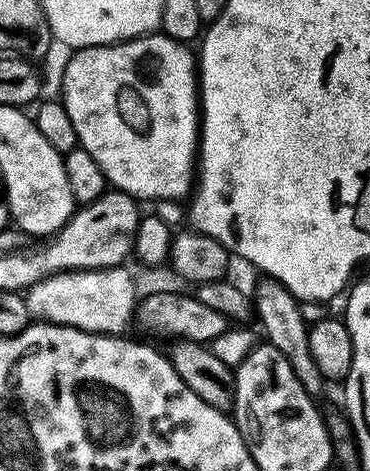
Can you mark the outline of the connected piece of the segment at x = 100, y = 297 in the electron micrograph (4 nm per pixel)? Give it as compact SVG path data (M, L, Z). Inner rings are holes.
M126 265L97 268L94 271L69 271L41 279L25 293L30 319L61 324L89 333L122 335L136 315L139 297L133 272Z

